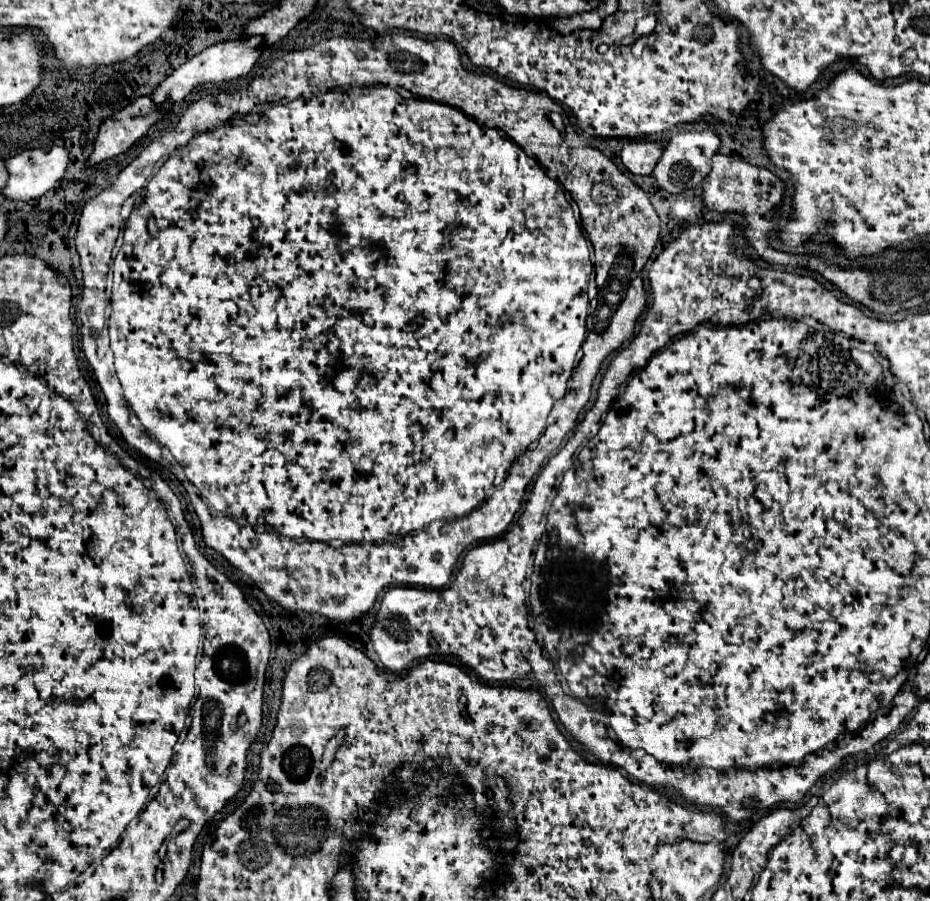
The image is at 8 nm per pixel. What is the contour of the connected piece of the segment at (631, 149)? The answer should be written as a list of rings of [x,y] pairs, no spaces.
[[[628,141],[622,147],[620,159],[624,167],[634,175],[650,175],[662,157],[664,145],[658,141]]]

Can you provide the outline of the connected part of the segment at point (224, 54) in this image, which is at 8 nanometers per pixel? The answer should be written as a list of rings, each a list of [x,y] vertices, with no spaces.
[[[244,37],[244,39],[236,39],[236,41],[224,41],[224,43],[216,43],[212,47],[206,47],[202,53],[198,53],[196,57],[192,57],[190,61],[186,61],[184,65],[180,65],[168,79],[164,79],[156,91],[152,93],[152,99],[156,105],[160,105],[166,95],[176,103],[180,99],[184,99],[194,87],[198,85],[206,85],[206,83],[222,83],[234,77],[244,77],[252,71],[252,67],[256,65],[256,61],[260,59],[262,51],[266,49],[264,45],[264,37],[256,39],[256,37]]]

